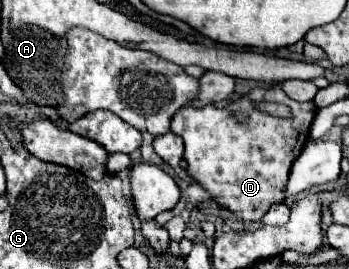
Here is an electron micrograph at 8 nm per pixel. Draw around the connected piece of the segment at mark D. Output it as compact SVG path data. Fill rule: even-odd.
M279 86L271 88L253 88L243 96L243 122L235 120L231 108L193 108L183 106L175 112L171 120L171 132L179 134L185 142L185 162L187 174L203 186L203 190L223 208L231 210L241 220L259 222L259 218L269 210L271 204L283 202L283 186L287 182L287 174L291 170L293 160L301 154L303 144L309 138L309 126L317 114L317 106L313 102L295 102L291 100ZM253 102L281 102L291 104L293 110L291 120L281 120L269 116L265 112L255 110ZM305 122L305 132L303 132Z

